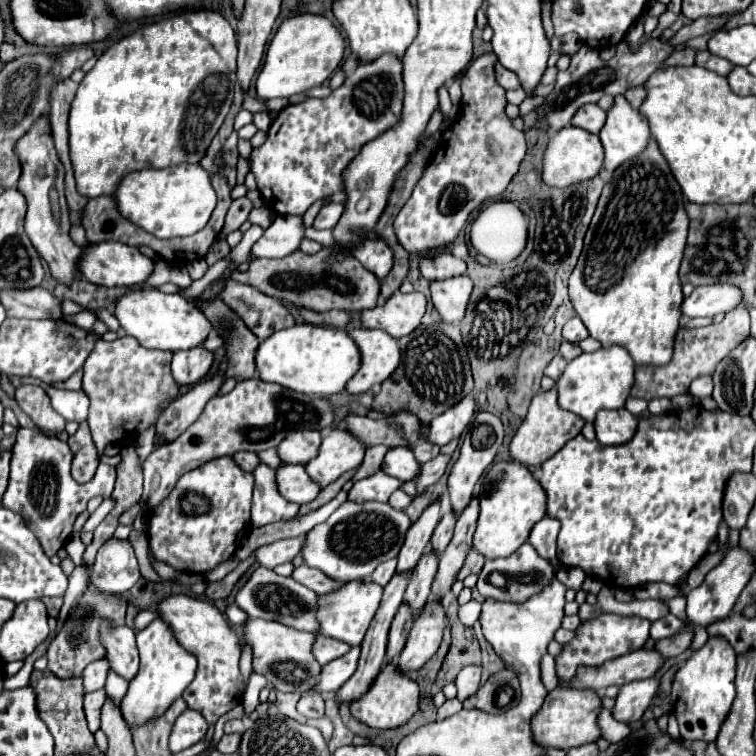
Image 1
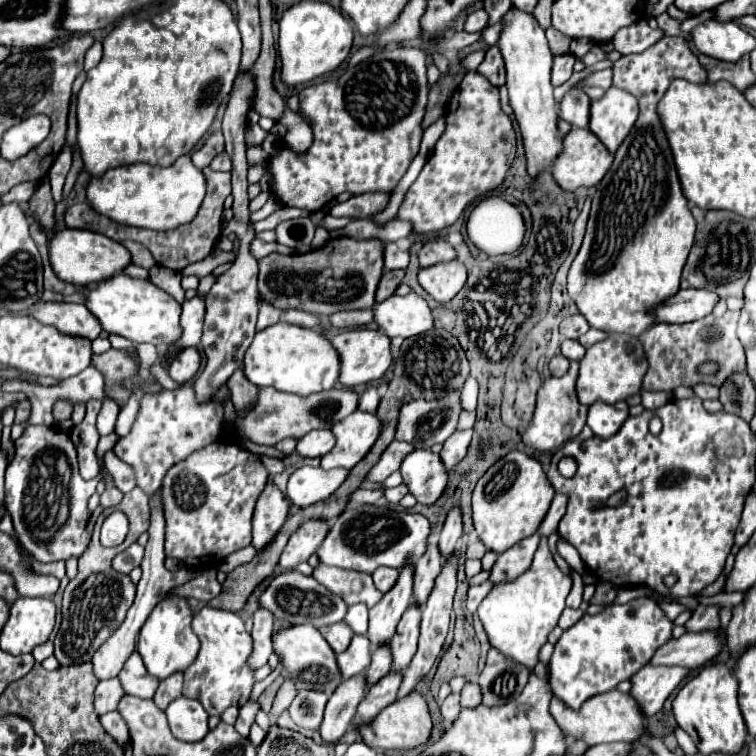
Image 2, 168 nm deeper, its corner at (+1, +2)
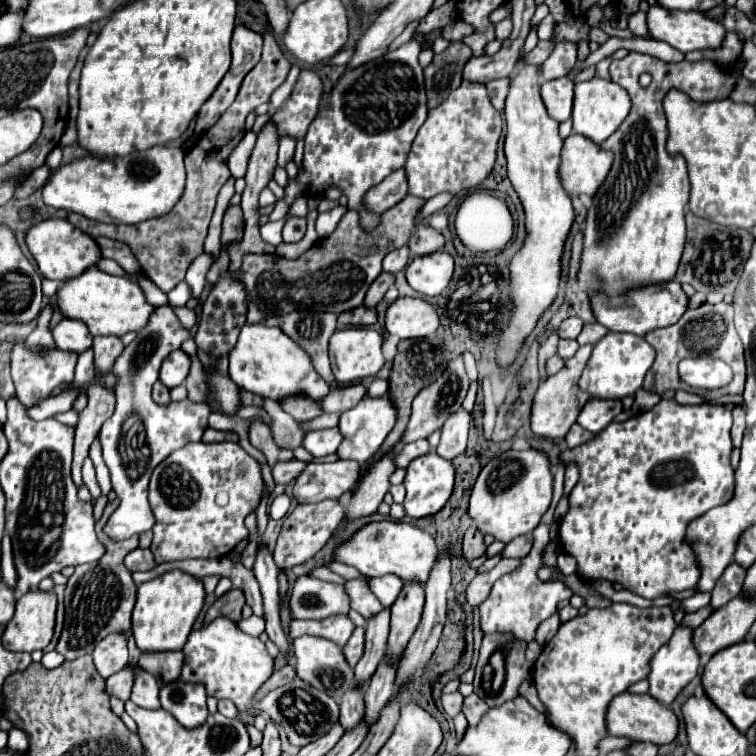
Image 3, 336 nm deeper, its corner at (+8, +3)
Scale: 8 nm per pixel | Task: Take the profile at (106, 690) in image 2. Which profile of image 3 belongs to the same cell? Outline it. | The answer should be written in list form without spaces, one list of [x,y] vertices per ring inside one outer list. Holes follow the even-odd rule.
[[[125,666],[123,670],[107,678],[107,692],[109,696],[117,696],[123,702],[127,702],[131,696],[133,682],[135,682],[135,670],[131,666]]]

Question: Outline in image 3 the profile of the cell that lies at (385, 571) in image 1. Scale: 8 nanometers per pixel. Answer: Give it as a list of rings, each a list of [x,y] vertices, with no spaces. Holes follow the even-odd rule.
[[[379,576],[369,580],[369,588],[385,608],[391,608],[403,590],[403,580],[399,580],[397,576]]]

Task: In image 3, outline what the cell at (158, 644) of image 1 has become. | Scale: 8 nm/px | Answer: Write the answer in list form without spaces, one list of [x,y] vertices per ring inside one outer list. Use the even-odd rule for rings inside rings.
[[[171,570],[143,582],[137,590],[137,604],[133,608],[133,636],[141,652],[181,650],[187,636],[205,604],[203,582],[183,570]]]

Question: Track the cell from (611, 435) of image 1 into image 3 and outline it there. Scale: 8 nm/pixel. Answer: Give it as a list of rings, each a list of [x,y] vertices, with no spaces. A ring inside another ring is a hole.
[[[591,398],[591,400],[583,406],[577,422],[579,422],[579,426],[583,426],[585,430],[589,430],[589,432],[593,432],[593,434],[599,434],[601,430],[605,430],[605,428],[609,426],[609,422],[611,422],[621,410],[623,410],[621,400],[599,400],[599,398]]]

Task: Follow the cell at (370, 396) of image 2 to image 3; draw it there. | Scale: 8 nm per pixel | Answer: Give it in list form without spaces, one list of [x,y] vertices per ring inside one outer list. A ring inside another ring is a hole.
[[[375,378],[371,384],[369,384],[369,390],[367,390],[367,396],[385,396],[389,392],[389,382],[385,378]]]

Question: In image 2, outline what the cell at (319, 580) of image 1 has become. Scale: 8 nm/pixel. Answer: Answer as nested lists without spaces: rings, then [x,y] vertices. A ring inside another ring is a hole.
[[[320,563],[318,567],[314,567],[312,575],[320,585],[324,585],[332,593],[340,595],[348,605],[366,603],[368,607],[372,607],[382,597],[382,593],[374,587],[374,581],[368,573],[334,569],[334,567],[326,567]]]

